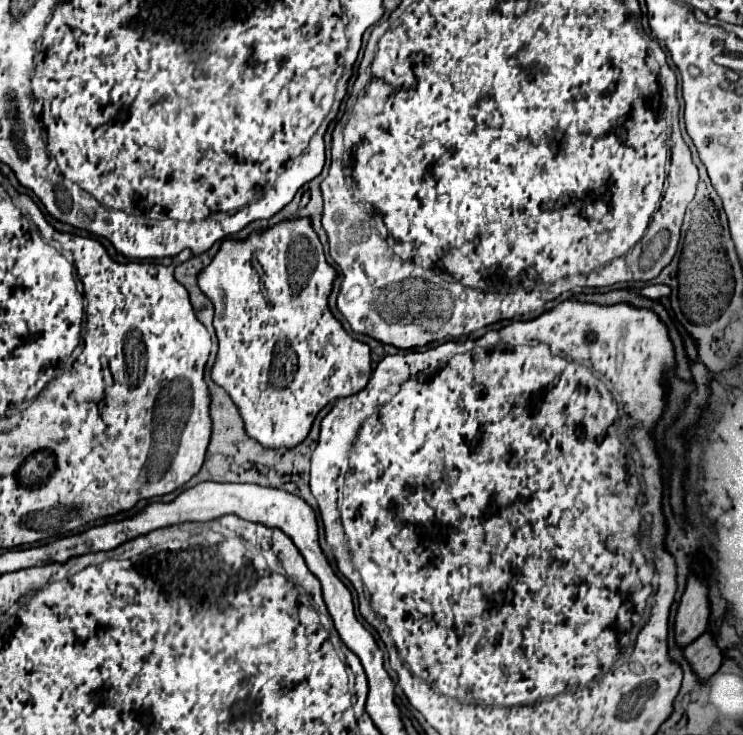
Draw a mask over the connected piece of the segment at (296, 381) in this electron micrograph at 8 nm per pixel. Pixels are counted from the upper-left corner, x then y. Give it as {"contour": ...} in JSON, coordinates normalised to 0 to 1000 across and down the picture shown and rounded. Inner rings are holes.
{"contour":[[[397,295],[397,298],[384,298],[378,303],[373,303],[370,309],[365,312],[354,312],[351,317],[341,314],[332,325],[306,325],[297,331],[295,336],[295,344],[287,350],[287,355],[268,369],[268,377],[265,377],[265,385],[271,390],[271,396],[284,407],[287,418],[289,418],[289,434],[287,434],[287,445],[289,445],[289,453],[292,453],[292,464],[295,464],[295,478],[292,478],[292,488],[289,488],[289,497],[284,502],[284,513],[287,518],[300,527],[314,548],[322,554],[322,562],[327,567],[327,576],[330,576],[330,586],[338,597],[343,597],[346,603],[351,603],[354,608],[362,608],[362,611],[394,611],[400,608],[402,603],[410,600],[410,595],[416,592],[419,586],[419,578],[427,567],[427,562],[448,543],[454,540],[464,540],[464,537],[475,537],[480,532],[486,532],[494,518],[497,518],[497,510],[499,510],[499,483],[497,483],[497,469],[494,467],[486,467],[480,461],[475,461],[470,453],[464,453],[462,442],[456,434],[448,431],[445,420],[443,420],[443,401],[445,401],[445,393],[448,393],[448,385],[454,380],[454,369],[437,355],[437,347],[435,347],[435,333],[427,322],[427,317],[421,314],[419,309],[419,298],[416,295]],[[367,336],[373,336],[370,347],[365,347]],[[341,352],[349,355],[349,361],[357,366],[357,385],[354,385],[354,396],[351,396],[351,377],[346,371],[346,366],[341,363]]]}

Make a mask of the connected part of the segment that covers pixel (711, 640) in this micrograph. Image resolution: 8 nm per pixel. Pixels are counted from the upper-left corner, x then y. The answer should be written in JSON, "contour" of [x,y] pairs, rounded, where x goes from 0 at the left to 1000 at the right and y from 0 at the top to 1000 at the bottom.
{"contour":[[[949,859],[943,867],[922,880],[922,894],[943,924],[954,924],[970,907],[973,886],[965,880],[960,861]]]}

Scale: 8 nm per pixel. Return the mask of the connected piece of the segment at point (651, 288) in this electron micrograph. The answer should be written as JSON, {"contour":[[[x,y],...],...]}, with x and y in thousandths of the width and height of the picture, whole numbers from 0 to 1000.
{"contour":[[[871,388],[865,393],[857,393],[863,401],[868,404],[900,404],[903,401],[903,390],[900,388]]]}

